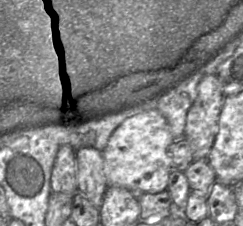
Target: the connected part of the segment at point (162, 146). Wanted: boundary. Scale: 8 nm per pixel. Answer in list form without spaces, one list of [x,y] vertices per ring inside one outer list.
[[[157,110],[127,118],[115,129],[101,152],[108,184],[150,194],[166,191],[172,171],[170,147],[174,141],[168,121]]]

